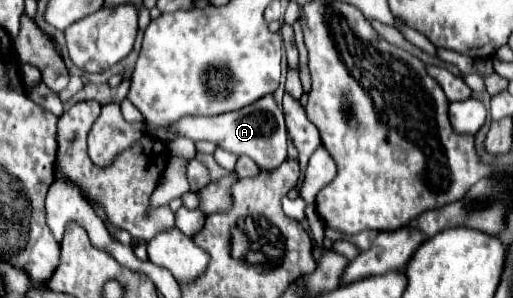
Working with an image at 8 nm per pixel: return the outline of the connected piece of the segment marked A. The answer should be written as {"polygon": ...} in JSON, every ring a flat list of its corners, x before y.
{"polygon":[[266,95,258,99,258,103,252,103,250,107,244,107,242,111,226,113,226,115,216,115,216,117,184,117,176,125,168,129,150,129,146,127,148,133,154,137,166,141,168,131,176,131,182,137,188,137,192,141,208,139,214,145,236,153,236,155,248,155,262,171,270,173,282,165,282,159,287,159,287,131,284,127,284,115,282,109,276,105,272,95]]}

